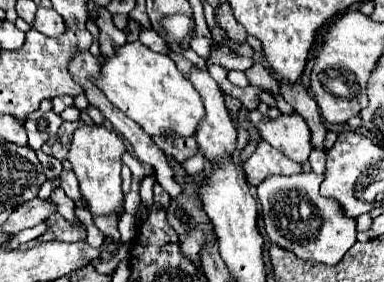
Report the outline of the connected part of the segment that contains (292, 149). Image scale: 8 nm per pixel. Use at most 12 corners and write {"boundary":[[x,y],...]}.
{"boundary":[[248,112],[260,140],[304,164],[310,130],[298,112],[264,120]]}

